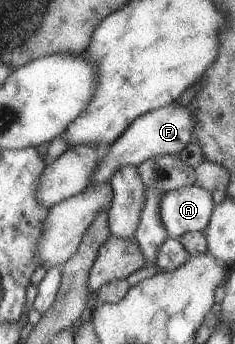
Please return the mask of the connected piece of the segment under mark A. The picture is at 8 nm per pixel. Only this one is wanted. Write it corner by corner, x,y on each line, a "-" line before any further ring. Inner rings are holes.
193,184
162,194
158,202
158,218
167,237
176,239
186,232
206,228
213,208
211,193

